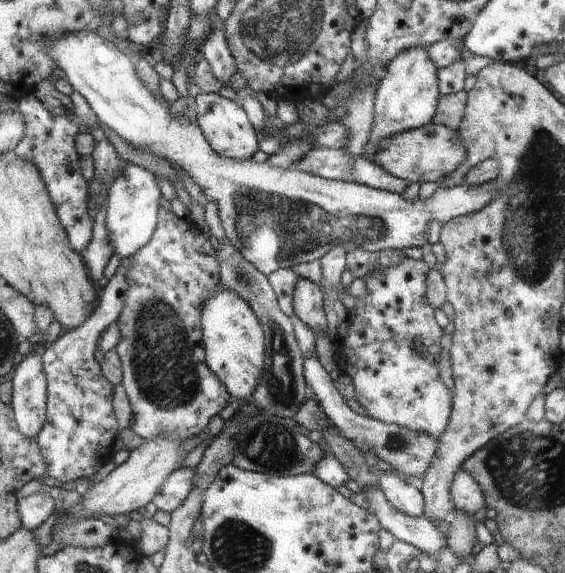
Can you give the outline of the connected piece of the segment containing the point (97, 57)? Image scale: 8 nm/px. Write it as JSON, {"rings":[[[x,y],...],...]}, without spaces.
{"rings":[[[84,29],[56,40],[50,48],[50,56],[59,63],[65,71],[76,91],[82,93],[86,100],[98,113],[100,120],[108,124],[130,144],[144,148],[160,158],[166,158],[170,164],[177,166],[204,190],[208,200],[218,206],[218,214],[225,227],[226,238],[235,246],[244,258],[255,266],[262,274],[269,275],[278,268],[291,268],[302,262],[322,260],[333,248],[350,247],[356,243],[364,244],[367,251],[381,250],[402,251],[404,248],[422,247],[428,243],[430,224],[446,224],[460,215],[480,212],[494,198],[494,184],[491,182],[472,186],[458,184],[452,188],[438,186],[428,198],[421,200],[405,200],[400,193],[375,189],[358,183],[330,180],[298,169],[278,168],[268,161],[257,163],[252,158],[248,160],[232,160],[224,158],[210,148],[200,124],[194,124],[184,114],[174,116],[170,102],[162,92],[154,90],[138,70],[138,60],[114,42],[106,40],[99,32]]]}

